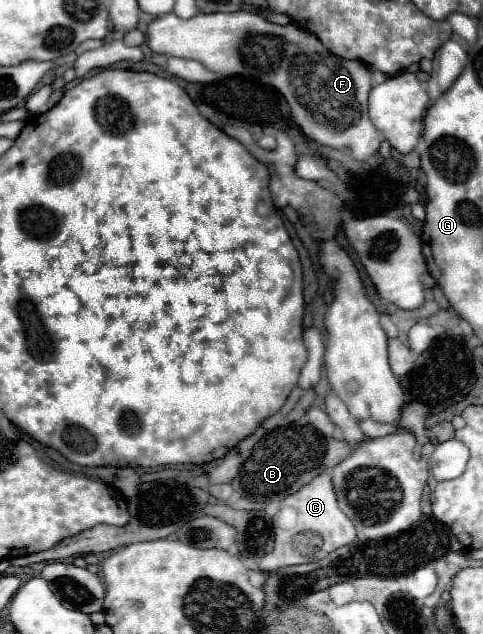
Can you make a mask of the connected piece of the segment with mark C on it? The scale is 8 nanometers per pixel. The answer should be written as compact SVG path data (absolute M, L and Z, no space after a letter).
M330 469L318 475L310 485L302 487L298 493L288 495L282 501L282 509L274 517L274 531L276 531L276 547L272 553L264 555L260 561L260 571L276 571L280 567L288 567L294 563L308 563L316 559L324 559L332 551L342 545L350 545L356 541L371 541L360 535L350 517L338 507L338 499L334 495L334 485L330 479Z

